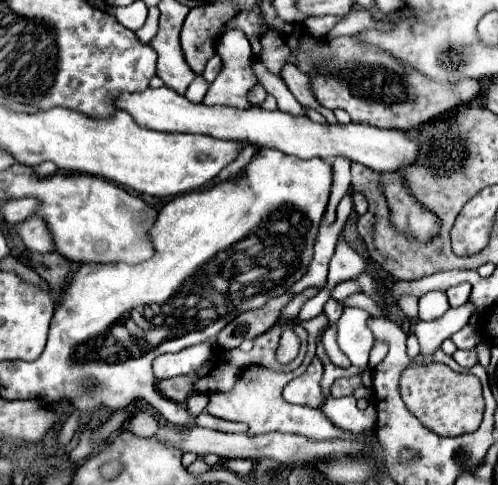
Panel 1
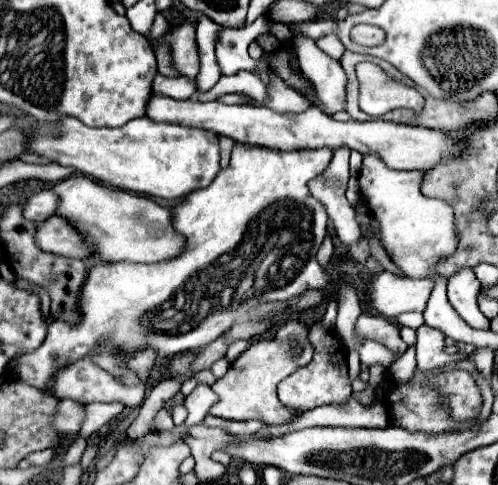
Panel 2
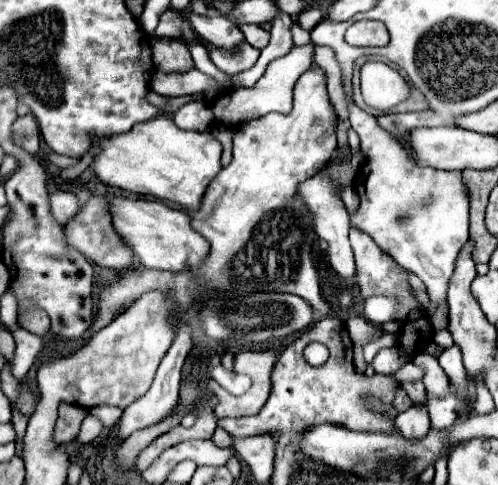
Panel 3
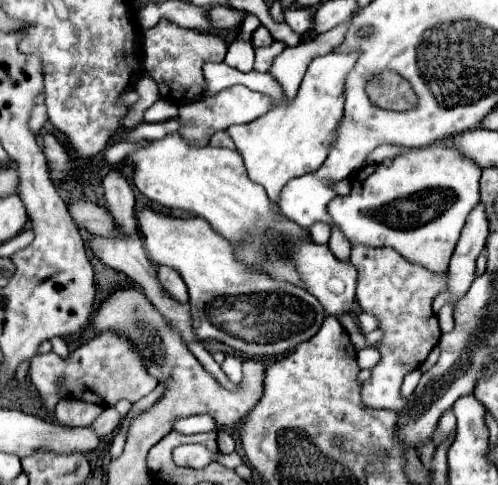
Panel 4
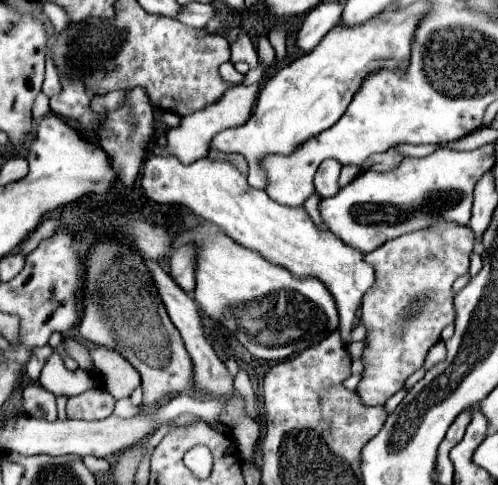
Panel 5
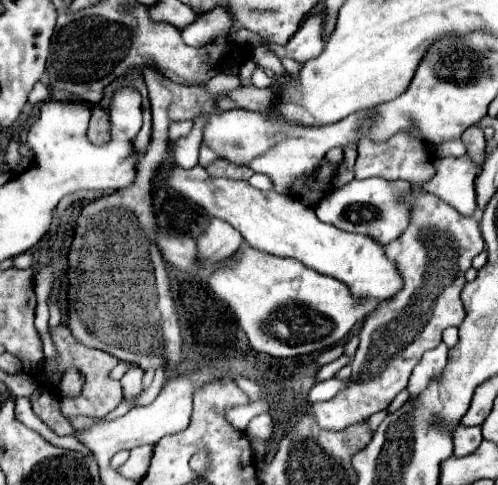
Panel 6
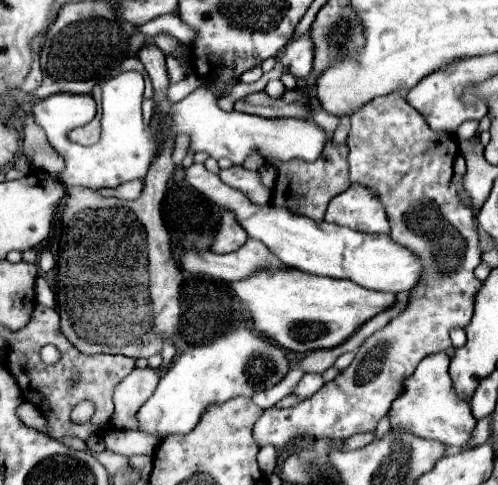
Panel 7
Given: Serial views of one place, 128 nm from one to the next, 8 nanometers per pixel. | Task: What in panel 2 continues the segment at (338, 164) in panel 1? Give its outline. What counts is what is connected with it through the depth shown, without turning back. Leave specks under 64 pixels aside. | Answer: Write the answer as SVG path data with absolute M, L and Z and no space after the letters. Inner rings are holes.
M327 234L317 253L317 260L319 264L323 268L326 268L330 263L333 254L334 254L334 245L331 236Z

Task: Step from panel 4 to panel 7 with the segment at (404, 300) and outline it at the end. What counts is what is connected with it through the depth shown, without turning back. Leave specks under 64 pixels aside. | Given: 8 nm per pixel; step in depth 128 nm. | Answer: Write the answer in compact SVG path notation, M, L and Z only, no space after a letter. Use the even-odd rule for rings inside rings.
M388 94L380 96L376 100L370 100L364 108L352 114L352 128L350 128L350 180L358 182L362 186L370 186L378 192L388 220L392 234L390 238L408 248L412 254L416 254L422 262L422 276L416 282L416 286L410 290L408 306L392 318L382 330L374 332L364 340L364 344L358 348L354 362L342 370L332 382L324 384L314 396L306 398L294 408L278 410L268 408L264 414L256 420L252 434L256 444L262 446L286 446L296 436L326 436L326 438L350 438L358 432L374 430L378 420L388 414L392 402L402 392L404 380L412 376L418 362L434 352L446 352L450 348L450 336L448 332L452 328L464 328L474 312L474 294L482 286L482 282L474 276L474 268L480 264L480 230L476 226L474 212L460 204L458 196L450 190L452 180L452 164L458 154L456 136L452 134L438 134L428 128L426 120L404 100L400 94Z

